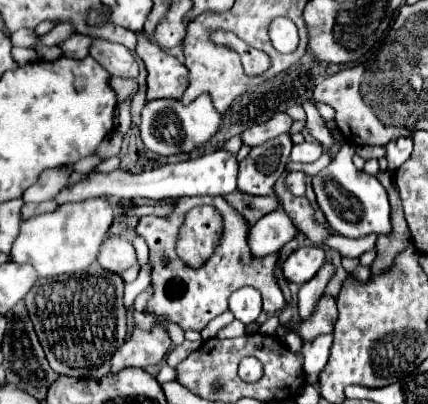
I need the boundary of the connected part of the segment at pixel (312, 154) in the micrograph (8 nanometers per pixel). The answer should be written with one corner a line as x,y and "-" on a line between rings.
300,143
294,145
290,159
296,163
314,163
322,155
322,147
318,143

